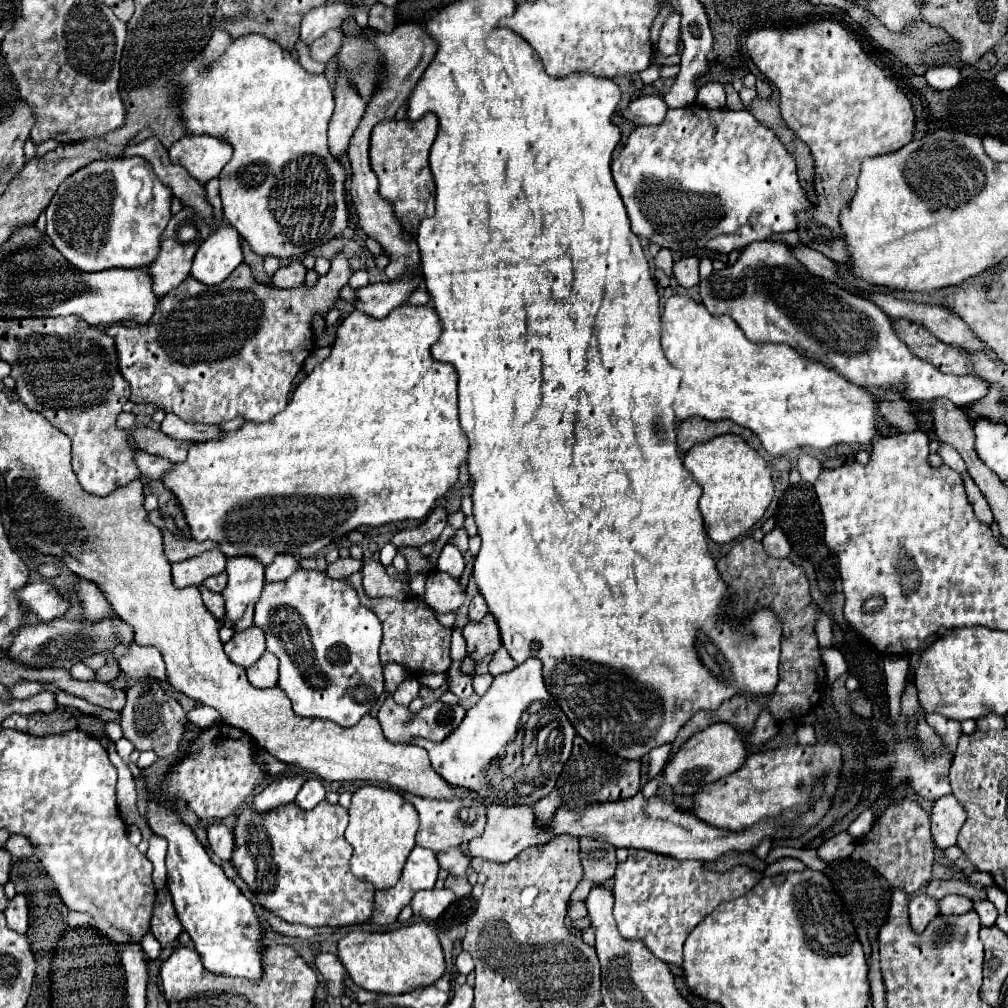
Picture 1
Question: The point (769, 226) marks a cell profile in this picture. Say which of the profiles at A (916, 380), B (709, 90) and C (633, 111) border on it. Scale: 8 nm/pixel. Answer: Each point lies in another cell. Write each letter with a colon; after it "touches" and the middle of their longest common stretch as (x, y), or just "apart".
A: touches (754, 242)
B: touches (708, 107)
C: touches (653, 125)

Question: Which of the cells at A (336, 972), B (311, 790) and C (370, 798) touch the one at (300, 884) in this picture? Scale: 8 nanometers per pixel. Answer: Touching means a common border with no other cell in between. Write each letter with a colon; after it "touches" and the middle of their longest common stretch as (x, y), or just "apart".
A: apart
B: touches (307, 809)
C: touches (351, 855)

